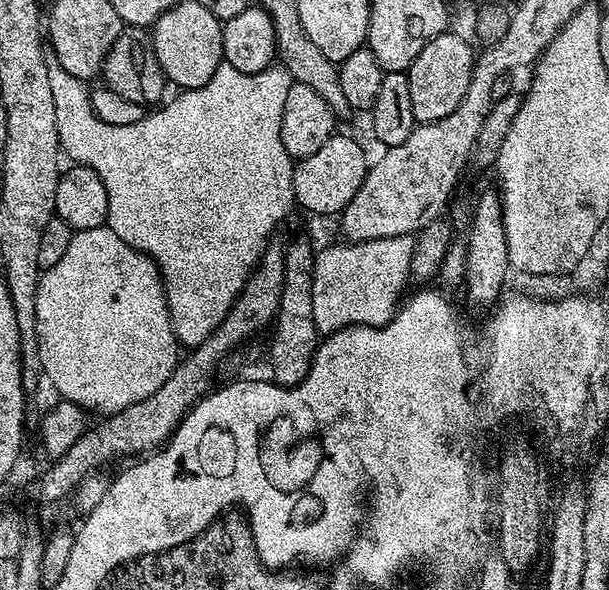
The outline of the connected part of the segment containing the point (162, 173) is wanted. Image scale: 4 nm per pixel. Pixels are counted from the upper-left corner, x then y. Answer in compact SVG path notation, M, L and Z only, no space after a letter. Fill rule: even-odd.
M52 61L48 63L48 71L49 71L49 79L50 79L50 90L51 96L54 101L54 117L56 118L56 131L57 137L59 139L59 145L62 148L63 154L65 156L68 155L72 158L71 162L76 165L83 165L85 167L90 167L94 169L96 175L98 177L102 177L102 183L106 185L106 193L104 194L104 198L106 200L106 225L112 230L114 233L118 233L118 237L122 237L122 241L126 241L128 245L135 248L136 251L143 251L145 255L148 256L149 259L154 260L157 267L160 269L160 274L164 280L164 295L168 298L168 312L170 313L170 317L172 318L172 327L176 331L176 338L179 342L184 346L184 344L188 345L187 348L193 349L202 344L202 342L206 341L208 337L210 337L214 332L216 332L216 326L221 323L228 315L228 310L232 308L236 303L236 298L244 292L244 284L248 282L248 278L252 275L252 272L256 270L263 254L268 250L270 246L270 240L268 238L271 237L272 234L276 231L276 226L279 225L280 222L283 221L284 218L288 215L288 210L291 207L294 207L296 203L296 194L294 193L294 181L292 180L292 172L294 170L294 160L291 155L286 153L286 145L282 145L282 137L280 134L282 133L282 109L286 109L286 93L290 93L290 89L292 88L292 84L294 82L292 74L283 67L283 65L273 65L267 67L265 71L259 71L258 73L254 73L251 75L250 73L242 73L238 69L234 69L234 65L230 65L229 63L225 63L223 61L218 65L218 69L214 69L214 77L210 77L210 81L206 85L202 85L198 89L194 89L193 91L189 91L187 89L181 90L179 92L180 96L177 97L176 100L173 101L169 107L161 106L159 109L161 111L156 111L153 113L145 114L145 117L142 121L138 121L134 125L106 125L106 121L102 121L99 119L94 113L94 109L92 108L92 97L87 87L85 80L78 79L71 75L70 73L66 73L66 69L62 69L59 63Z

